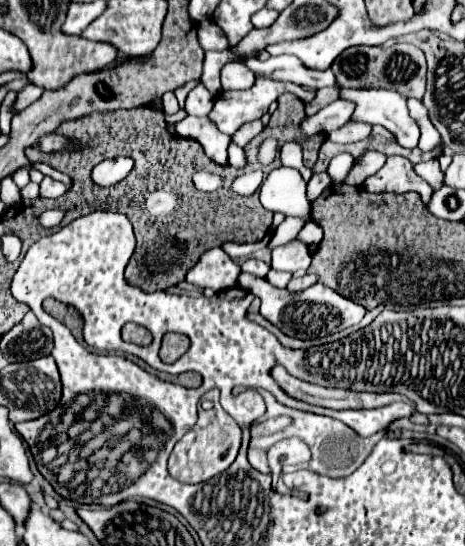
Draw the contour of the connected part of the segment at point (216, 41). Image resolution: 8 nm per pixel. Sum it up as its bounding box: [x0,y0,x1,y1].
[197,18,227,50]

